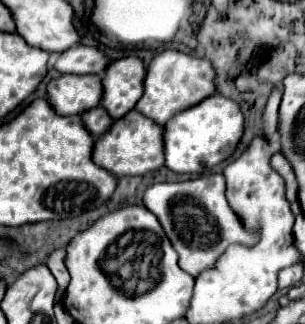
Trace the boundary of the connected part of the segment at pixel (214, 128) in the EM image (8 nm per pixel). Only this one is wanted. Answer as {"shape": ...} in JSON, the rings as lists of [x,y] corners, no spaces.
{"shape":[[[212,94],[202,102],[174,114],[164,124],[164,166],[180,174],[202,174],[234,152],[242,138],[242,130],[244,116],[240,114],[240,108],[236,108],[236,102],[230,102],[220,94]]]}

